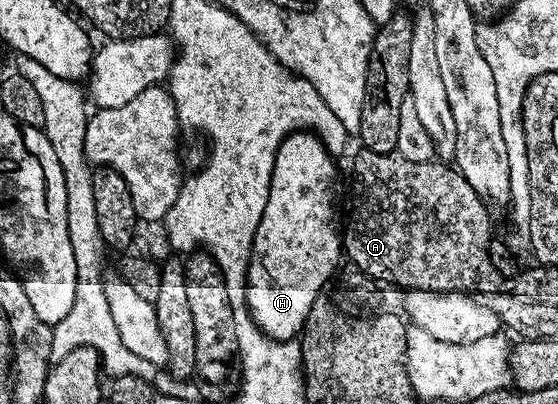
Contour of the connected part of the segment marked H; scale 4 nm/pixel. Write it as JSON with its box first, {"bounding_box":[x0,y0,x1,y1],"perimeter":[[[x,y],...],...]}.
{"bounding_box":[246,130,342,340],"perimeter":[[[307,130],[291,132],[280,144],[280,150],[276,155],[266,210],[262,214],[262,222],[258,222],[258,230],[252,243],[252,258],[248,262],[248,282],[246,285],[247,313],[252,317],[252,321],[272,340],[295,340],[303,333],[304,323],[308,320],[314,302],[325,291],[324,283],[331,278],[336,263],[342,260],[342,232],[339,227],[336,229],[336,204],[332,201],[332,183],[336,180],[336,164],[332,160],[335,160],[333,153],[329,152],[327,146],[320,141],[320,137],[315,132]]]}

